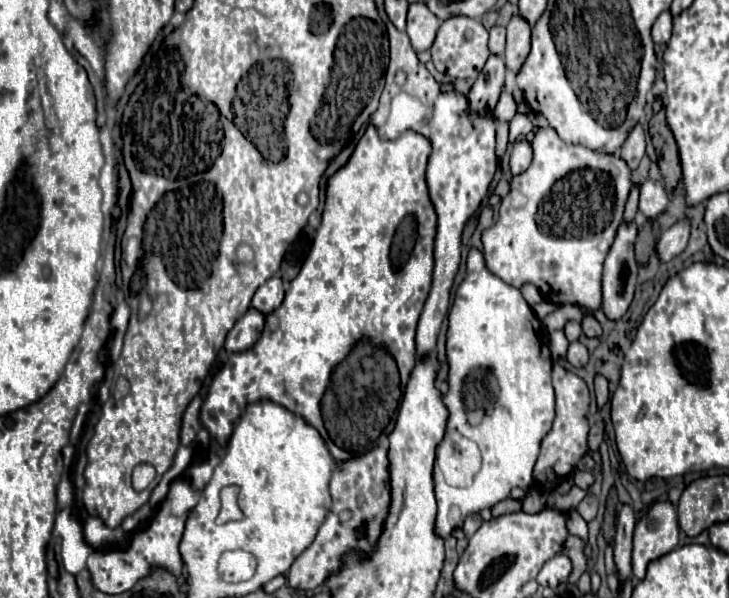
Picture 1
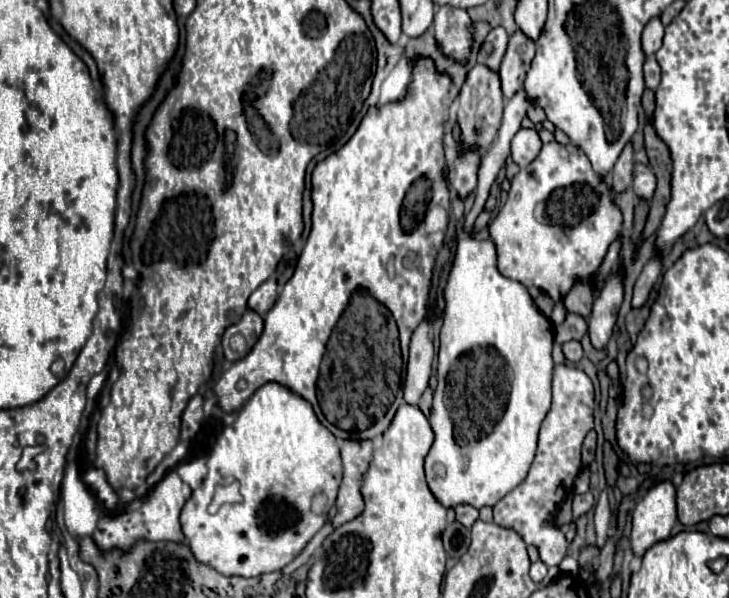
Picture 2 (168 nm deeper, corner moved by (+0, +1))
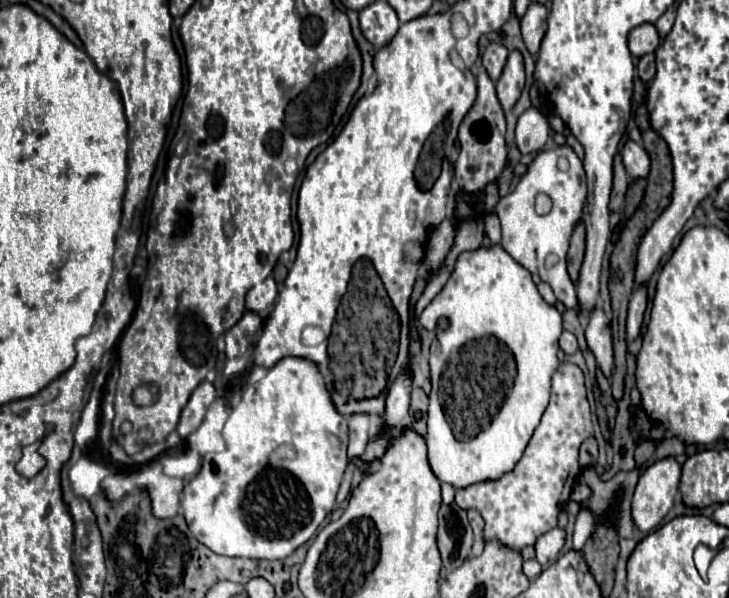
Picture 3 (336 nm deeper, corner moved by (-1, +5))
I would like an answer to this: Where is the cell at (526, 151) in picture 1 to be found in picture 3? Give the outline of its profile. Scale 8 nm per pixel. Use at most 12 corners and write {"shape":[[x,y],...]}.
{"shape":[[537,107],[519,117],[521,153],[539,151],[549,139],[549,121]]}

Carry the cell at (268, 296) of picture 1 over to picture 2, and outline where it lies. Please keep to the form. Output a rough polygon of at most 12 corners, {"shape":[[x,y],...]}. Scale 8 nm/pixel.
{"shape":[[276,279],[250,295],[248,307],[264,317],[278,297]]}

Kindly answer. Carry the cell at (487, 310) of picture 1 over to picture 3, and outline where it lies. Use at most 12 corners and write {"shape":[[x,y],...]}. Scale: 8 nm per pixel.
{"shape":[[501,245],[465,251],[434,330],[429,465],[515,467],[549,403],[561,313]]}

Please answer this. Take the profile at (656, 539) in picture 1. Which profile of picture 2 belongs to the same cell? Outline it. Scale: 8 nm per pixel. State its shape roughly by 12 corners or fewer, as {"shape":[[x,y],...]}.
{"shape":[[652,487],[632,513],[630,543],[644,557],[670,539],[676,489]]}

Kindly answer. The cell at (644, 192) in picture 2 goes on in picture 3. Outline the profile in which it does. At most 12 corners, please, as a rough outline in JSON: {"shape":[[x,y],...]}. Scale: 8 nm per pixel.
{"shape":[[639,143],[621,149],[631,179],[647,177],[651,161]]}

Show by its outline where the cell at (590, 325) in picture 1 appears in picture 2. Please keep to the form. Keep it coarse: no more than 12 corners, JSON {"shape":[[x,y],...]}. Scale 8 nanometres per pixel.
{"shape":[[574,285],[564,305],[584,319],[592,313],[592,285]]}

